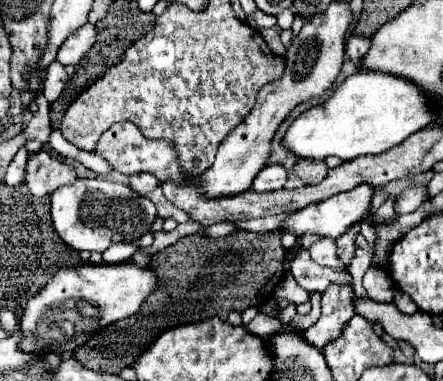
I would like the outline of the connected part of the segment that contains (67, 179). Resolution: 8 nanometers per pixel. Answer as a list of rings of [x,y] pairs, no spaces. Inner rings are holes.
[[[41,150],[29,156],[25,184],[29,186],[33,196],[49,196],[57,188],[73,184],[75,180],[75,168],[59,158],[53,158],[49,152]]]

